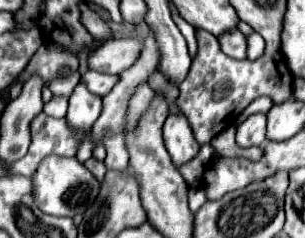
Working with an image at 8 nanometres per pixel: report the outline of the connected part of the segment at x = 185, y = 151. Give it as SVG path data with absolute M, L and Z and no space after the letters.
M169 114L163 126L163 138L165 138L165 148L175 166L189 162L199 150L191 126L183 114Z

